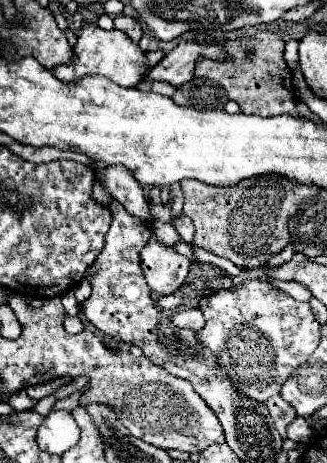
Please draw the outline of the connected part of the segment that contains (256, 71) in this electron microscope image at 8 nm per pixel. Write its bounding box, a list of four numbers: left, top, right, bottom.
[195,30,297,116]

